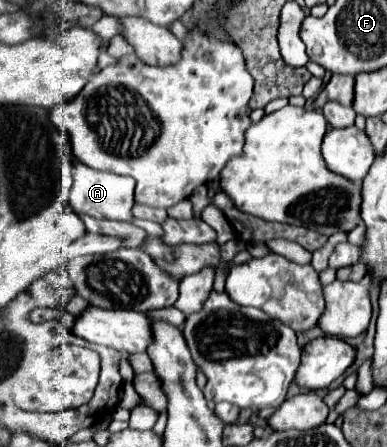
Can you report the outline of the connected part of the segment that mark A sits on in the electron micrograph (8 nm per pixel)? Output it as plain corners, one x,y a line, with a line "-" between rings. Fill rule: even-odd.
78,160
74,162
72,170
72,192
70,192
70,204
74,212
86,214
98,220
120,220
120,222
132,222
132,206
134,206
134,186
136,182
128,176
116,176
108,172
96,172

